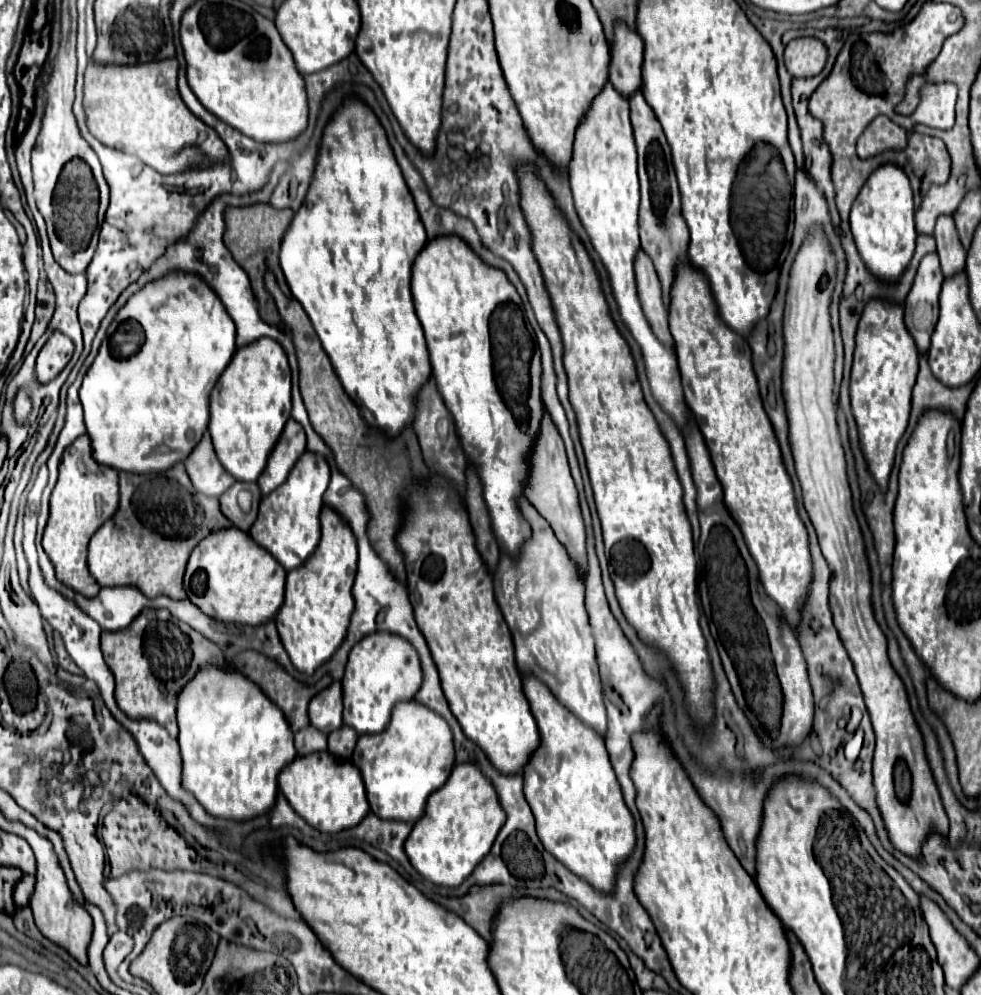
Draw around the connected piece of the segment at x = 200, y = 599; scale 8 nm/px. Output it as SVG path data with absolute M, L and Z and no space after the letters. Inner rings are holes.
M235 527L205 537L189 557L183 587L193 605L205 615L235 625L257 627L279 613L285 593L285 569L261 549L249 533Z

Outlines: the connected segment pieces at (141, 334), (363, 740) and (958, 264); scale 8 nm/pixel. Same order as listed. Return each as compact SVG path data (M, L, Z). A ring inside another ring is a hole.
M173 273L173 275L167 275L165 279L161 279L159 283L153 281L153 283L145 285L115 315L115 319L111 323L111 329L107 333L107 339L101 343L99 353L97 353L93 365L87 369L87 373L83 377L83 385L79 389L81 405L83 405L83 411L85 411L85 427L87 427L87 435L91 439L91 455L93 455L93 459L99 465L113 467L117 471L137 473L137 475L161 473L161 471L167 471L169 467L185 461L189 457L189 453L193 451L193 447L201 441L203 433L207 431L207 425L209 425L209 393L215 387L219 375L229 365L233 353L235 353L235 323L229 317L229 313L225 311L219 297L209 289L209 285L205 281L201 281L197 275Z
M417 701L393 709L391 723L381 735L361 735L351 761L361 771L367 801L379 819L417 823L425 811L427 797L437 791L453 771L453 735L445 719Z
M939 217L935 225L935 241L937 241L937 255L941 261L941 273L945 279L961 273L965 269L965 249L959 243L957 229L953 217Z

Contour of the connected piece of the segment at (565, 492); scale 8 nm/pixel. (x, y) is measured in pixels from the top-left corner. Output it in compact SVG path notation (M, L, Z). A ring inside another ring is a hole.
M545 413L545 419L543 419L541 437L537 439L537 445L535 445L535 451L533 451L531 477L529 477L529 483L527 483L527 489L525 489L525 497L529 497L531 505L553 527L553 533L557 535L557 539L565 547L567 555L575 563L577 575L581 579L585 579L587 577L585 523L583 523L583 517L581 517L581 507L579 507L579 499L577 499L577 487L575 487L571 471L569 471L563 441L561 441L561 437L559 437L559 433L557 433L557 429L551 423L547 413Z

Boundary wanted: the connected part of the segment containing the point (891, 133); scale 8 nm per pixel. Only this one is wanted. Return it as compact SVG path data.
M877 117L869 123L867 131L857 141L857 155L859 157L873 157L877 153L889 149L905 149L909 143L909 131L895 125L889 117Z

